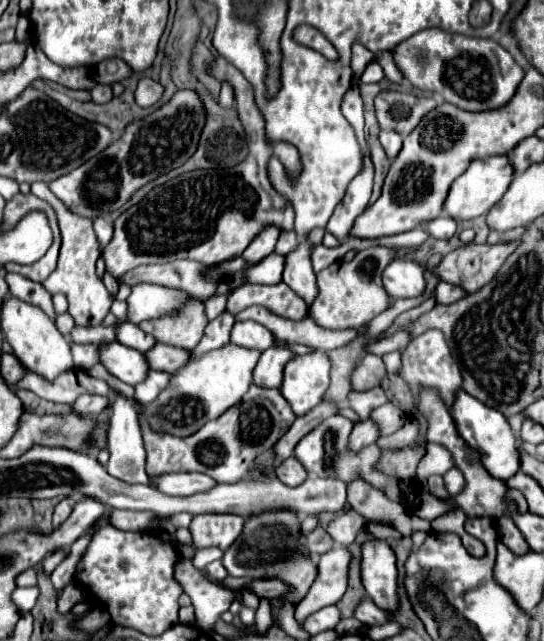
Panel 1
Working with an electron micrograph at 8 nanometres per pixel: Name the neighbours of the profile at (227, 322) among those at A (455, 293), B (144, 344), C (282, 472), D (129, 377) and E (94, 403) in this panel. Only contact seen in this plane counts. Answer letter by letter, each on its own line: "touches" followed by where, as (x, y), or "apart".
A: apart
B: apart
C: apart
D: apart
E: apart

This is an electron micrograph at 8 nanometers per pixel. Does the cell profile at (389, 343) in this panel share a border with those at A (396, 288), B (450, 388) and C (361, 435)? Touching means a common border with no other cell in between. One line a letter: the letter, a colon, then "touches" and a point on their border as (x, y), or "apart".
A: apart
B: touches (408, 344)
C: apart

